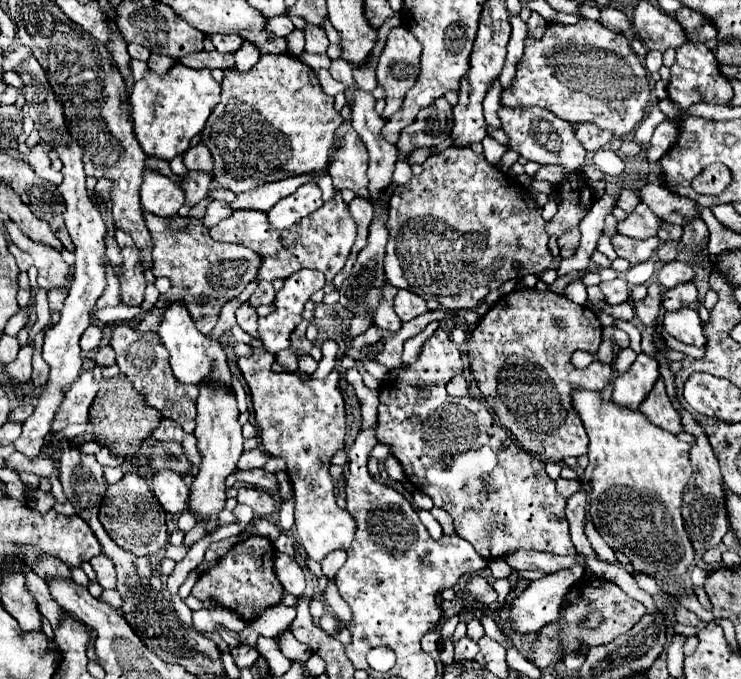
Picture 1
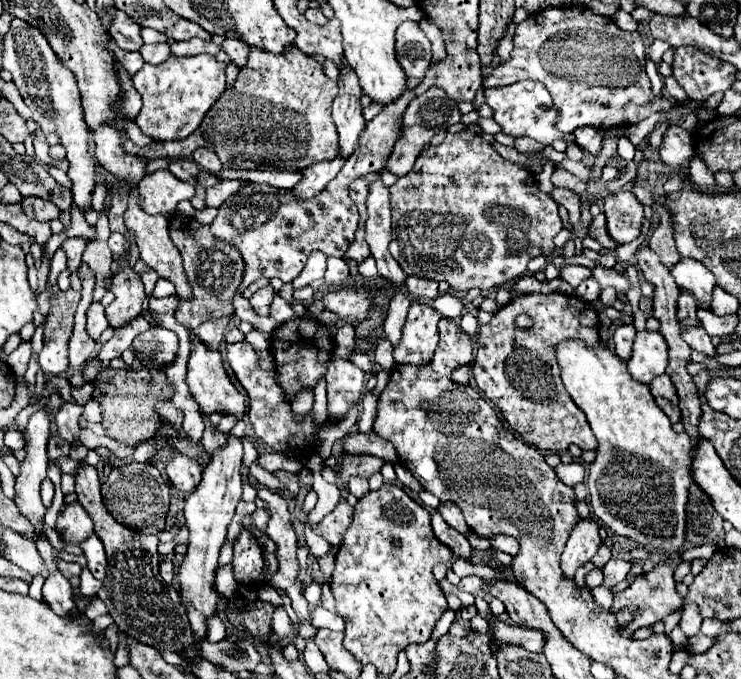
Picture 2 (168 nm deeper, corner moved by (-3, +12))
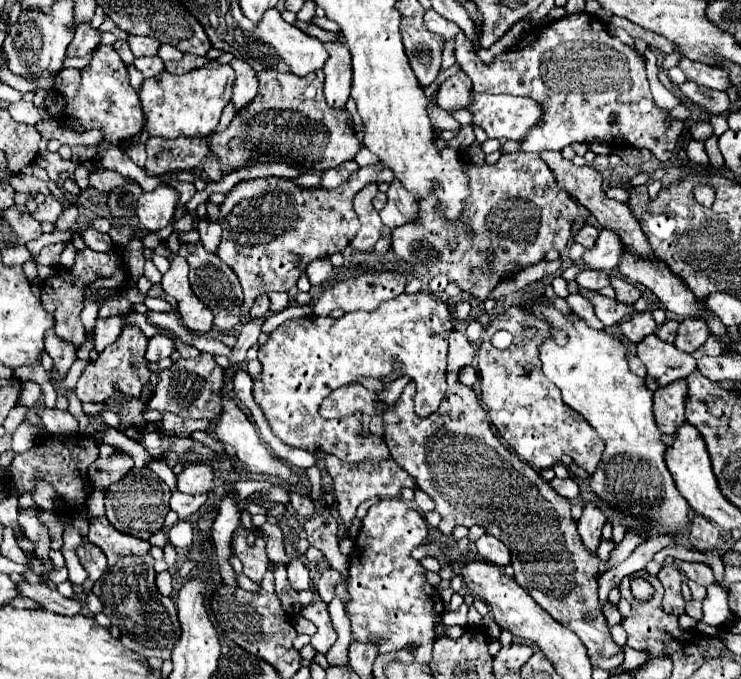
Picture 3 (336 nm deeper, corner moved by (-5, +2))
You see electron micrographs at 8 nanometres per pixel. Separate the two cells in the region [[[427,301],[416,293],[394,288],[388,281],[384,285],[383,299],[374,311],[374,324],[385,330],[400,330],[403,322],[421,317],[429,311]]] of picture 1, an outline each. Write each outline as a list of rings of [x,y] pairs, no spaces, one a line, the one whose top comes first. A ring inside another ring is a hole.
[[[388,281],[384,285],[383,299],[380,300],[379,307],[374,311],[374,324],[385,330],[400,330],[403,325],[394,309],[394,297],[399,293],[399,289],[394,288]]]
[[[399,289],[399,293],[394,297],[394,309],[402,322],[413,320],[413,318],[421,317],[429,311],[427,301],[416,293],[403,291]]]

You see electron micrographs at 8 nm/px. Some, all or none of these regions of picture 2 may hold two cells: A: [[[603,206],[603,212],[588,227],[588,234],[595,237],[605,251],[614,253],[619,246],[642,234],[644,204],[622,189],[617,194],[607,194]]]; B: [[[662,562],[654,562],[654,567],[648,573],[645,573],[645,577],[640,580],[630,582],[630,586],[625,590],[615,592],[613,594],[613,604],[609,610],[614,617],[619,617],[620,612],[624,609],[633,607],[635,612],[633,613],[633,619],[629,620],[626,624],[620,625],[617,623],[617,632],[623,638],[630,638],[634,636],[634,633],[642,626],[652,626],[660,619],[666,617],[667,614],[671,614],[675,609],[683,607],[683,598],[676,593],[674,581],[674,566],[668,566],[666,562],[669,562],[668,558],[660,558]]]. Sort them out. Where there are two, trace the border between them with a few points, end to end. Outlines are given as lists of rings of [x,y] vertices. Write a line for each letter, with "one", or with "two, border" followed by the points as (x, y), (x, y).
A: two, border (604, 211), (609, 235), (621, 244)
B: one

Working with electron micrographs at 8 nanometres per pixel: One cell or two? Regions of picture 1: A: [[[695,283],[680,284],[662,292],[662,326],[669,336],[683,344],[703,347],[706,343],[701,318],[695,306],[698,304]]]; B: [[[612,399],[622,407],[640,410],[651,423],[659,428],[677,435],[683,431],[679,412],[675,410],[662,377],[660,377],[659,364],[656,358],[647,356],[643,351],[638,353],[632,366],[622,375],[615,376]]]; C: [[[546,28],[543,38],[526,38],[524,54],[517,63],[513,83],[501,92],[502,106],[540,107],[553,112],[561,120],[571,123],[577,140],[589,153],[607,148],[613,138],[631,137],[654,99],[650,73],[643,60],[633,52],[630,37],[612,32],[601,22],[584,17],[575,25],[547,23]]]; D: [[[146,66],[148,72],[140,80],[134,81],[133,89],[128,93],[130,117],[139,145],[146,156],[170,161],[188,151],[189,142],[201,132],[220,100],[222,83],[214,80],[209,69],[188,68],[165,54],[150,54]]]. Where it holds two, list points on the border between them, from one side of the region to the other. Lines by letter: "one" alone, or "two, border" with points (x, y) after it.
A: two, border (694, 306), (678, 308), (663, 311)
B: two, border (659, 376), (651, 390), (640, 402), (638, 409)
C: two, border (572, 125), (578, 123), (593, 124), (610, 131), (614, 137)
D: two, border (176, 61), (162, 74), (158, 74), (150, 69), (148, 70)

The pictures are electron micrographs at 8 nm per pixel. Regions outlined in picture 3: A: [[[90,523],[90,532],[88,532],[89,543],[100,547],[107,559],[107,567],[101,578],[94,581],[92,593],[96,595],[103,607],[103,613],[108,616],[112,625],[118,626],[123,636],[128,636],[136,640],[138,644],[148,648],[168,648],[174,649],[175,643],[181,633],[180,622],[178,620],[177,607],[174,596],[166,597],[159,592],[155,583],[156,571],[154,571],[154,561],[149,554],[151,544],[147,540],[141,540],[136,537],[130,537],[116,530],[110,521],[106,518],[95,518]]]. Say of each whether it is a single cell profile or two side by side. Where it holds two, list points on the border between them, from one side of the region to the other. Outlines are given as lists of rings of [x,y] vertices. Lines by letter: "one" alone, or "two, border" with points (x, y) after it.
A: one

